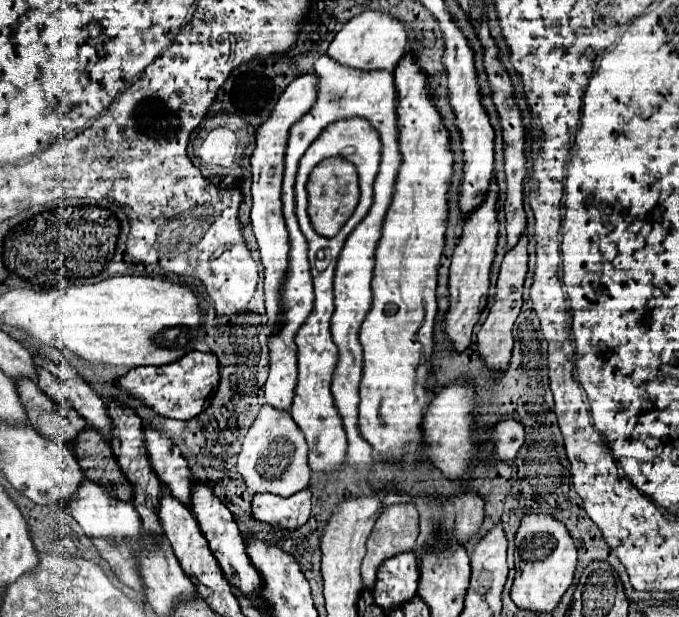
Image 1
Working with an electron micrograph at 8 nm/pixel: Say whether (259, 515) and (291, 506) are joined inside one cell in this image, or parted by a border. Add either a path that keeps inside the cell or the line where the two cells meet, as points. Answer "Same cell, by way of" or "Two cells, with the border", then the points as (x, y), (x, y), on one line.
Same cell, by way of (276, 508)

